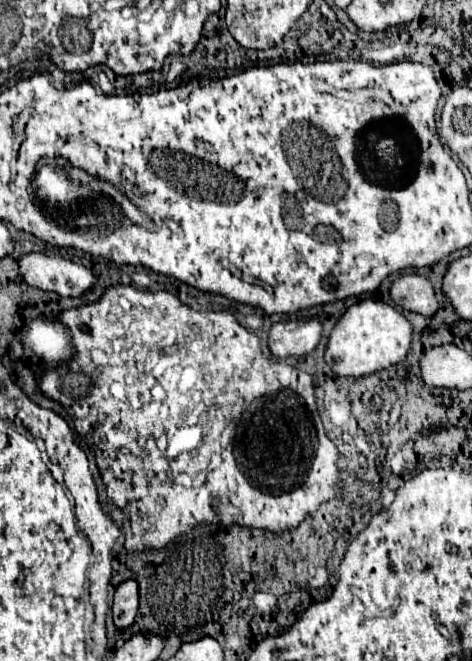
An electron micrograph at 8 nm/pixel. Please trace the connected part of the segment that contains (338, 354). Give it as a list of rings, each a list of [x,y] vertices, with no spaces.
[[[362,300],[352,304],[332,328],[324,360],[338,376],[368,376],[404,362],[410,352],[410,342],[412,326],[404,314],[378,300]]]

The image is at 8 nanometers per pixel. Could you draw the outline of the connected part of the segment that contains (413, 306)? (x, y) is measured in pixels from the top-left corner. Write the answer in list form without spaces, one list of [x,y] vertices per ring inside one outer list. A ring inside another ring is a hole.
[[[404,274],[390,286],[390,298],[404,310],[432,316],[438,310],[438,300],[434,296],[432,284],[420,274]]]

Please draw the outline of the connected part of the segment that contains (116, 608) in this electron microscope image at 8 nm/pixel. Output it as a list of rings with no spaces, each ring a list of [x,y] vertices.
[[[124,580],[114,594],[114,604],[112,604],[112,612],[114,612],[114,624],[116,628],[124,630],[128,628],[136,614],[138,614],[138,582],[136,580]]]

